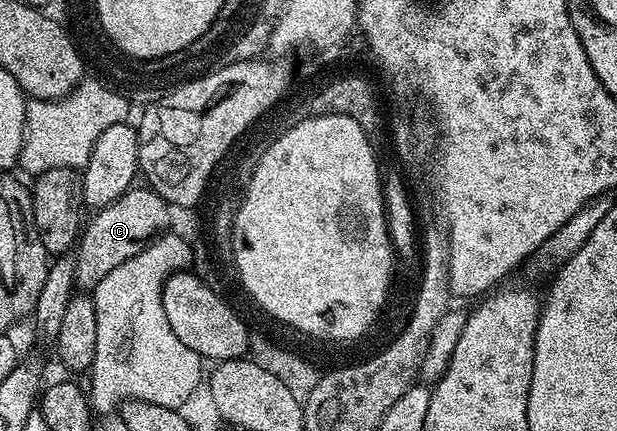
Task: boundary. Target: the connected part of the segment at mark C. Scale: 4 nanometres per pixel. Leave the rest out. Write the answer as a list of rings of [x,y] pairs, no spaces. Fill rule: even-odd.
[[[137,186],[124,192],[115,203],[107,205],[106,208],[96,209],[90,220],[88,217],[87,223],[80,233],[79,243],[75,248],[77,262],[75,266],[76,287],[81,290],[96,288],[99,282],[103,282],[103,278],[107,278],[107,274],[111,274],[111,270],[115,270],[115,266],[123,266],[123,262],[127,262],[132,256],[141,252],[145,244],[152,241],[161,231],[166,229],[164,227],[170,223],[169,212],[170,207],[165,203],[165,200],[153,189],[143,186]]]

